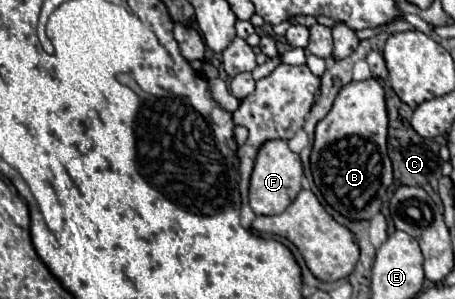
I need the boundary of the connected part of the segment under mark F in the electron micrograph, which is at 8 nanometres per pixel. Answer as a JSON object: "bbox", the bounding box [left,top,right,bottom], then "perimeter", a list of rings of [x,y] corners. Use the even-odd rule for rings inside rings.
{"bbox":[250,140,302,214],"perimeter":[[[270,140],[266,142],[256,158],[252,180],[250,180],[250,206],[254,214],[280,214],[284,212],[290,204],[292,198],[302,190],[302,160],[296,152],[288,148],[286,140]]]}

